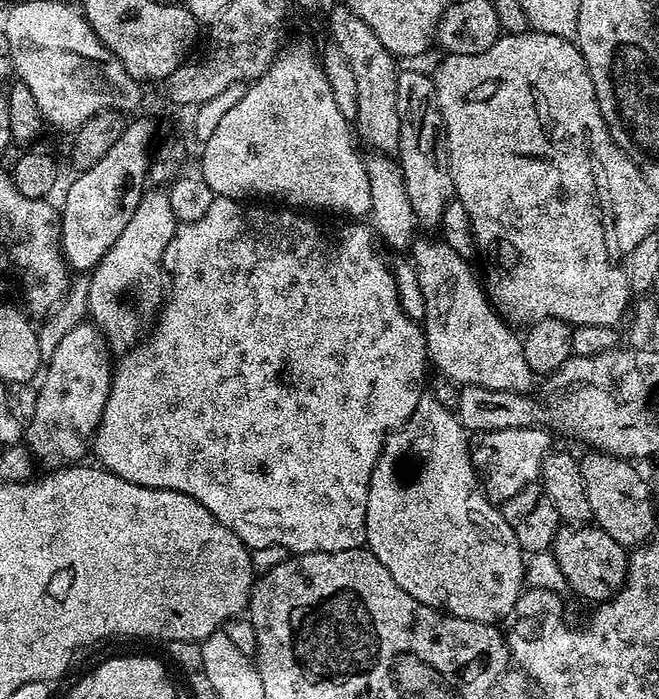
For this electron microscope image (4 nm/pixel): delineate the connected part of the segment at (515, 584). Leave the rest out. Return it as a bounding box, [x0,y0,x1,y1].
[366,415,526,624]

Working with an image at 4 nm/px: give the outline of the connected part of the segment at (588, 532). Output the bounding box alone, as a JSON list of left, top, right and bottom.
[551,526,629,602]

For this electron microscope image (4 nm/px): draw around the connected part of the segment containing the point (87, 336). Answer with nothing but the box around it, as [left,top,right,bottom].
[23,323,114,470]

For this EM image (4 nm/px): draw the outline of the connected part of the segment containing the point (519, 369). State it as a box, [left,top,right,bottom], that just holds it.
[410,238,534,393]

